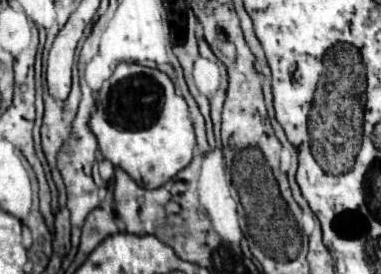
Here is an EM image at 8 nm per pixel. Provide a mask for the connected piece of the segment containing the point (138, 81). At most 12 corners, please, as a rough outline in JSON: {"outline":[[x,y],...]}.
{"outline":[[119,63],[89,119],[103,157],[145,189],[191,163],[165,73]]}

